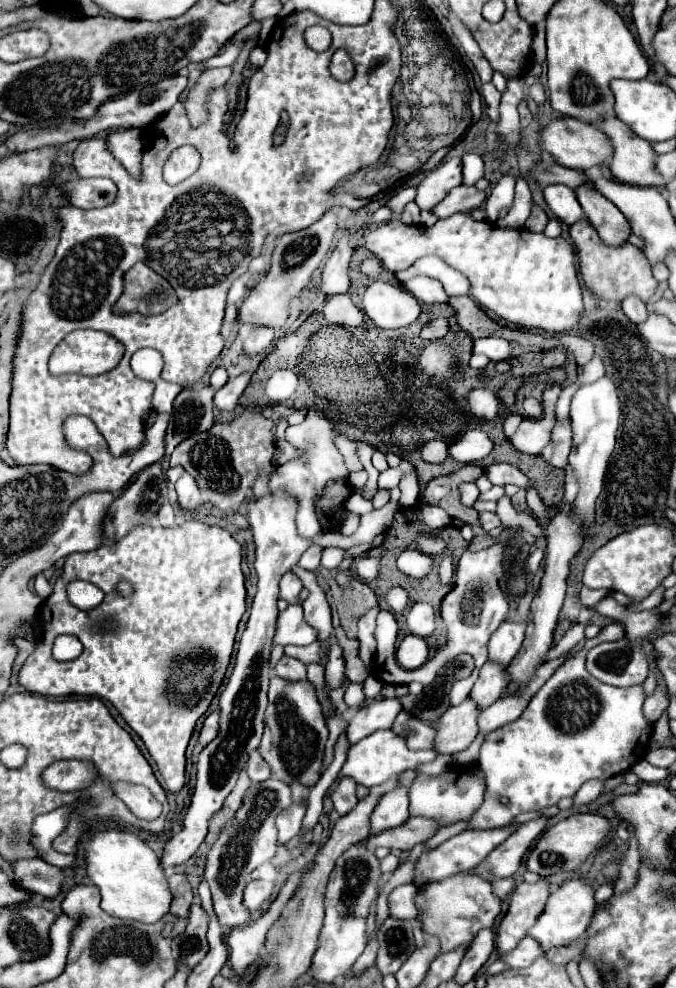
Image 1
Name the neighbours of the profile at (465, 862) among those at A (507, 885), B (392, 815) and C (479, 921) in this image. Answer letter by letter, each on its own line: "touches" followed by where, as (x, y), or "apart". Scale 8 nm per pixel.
A: apart
B: apart
C: touches (448, 877)

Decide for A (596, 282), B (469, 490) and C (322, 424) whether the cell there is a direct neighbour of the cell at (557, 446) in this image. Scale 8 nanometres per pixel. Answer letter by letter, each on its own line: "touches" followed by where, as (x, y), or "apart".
A: apart
B: apart
C: apart

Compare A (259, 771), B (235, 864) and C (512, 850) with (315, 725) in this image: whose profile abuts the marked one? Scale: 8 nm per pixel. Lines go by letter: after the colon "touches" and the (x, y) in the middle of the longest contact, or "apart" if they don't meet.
A: touches (265, 761)
B: touches (280, 780)
C: apart

